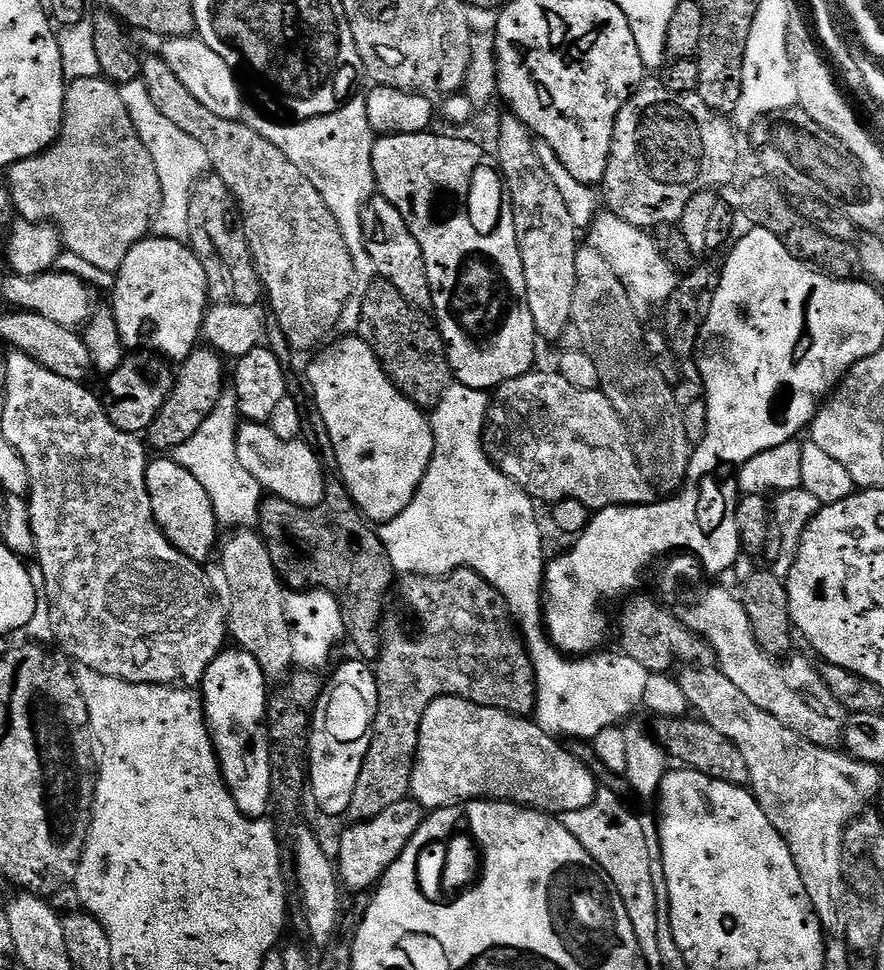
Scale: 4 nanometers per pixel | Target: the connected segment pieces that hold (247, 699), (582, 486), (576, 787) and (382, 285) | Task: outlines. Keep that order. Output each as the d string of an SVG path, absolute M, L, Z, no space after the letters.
M232 646L210 662L202 685L204 718L208 722L216 759L220 761L220 773L224 775L224 784L238 810L251 820L267 817L272 802L269 725L266 723L270 701L268 684L269 677L264 675L262 666L254 662L250 653Z
M533 370L527 372L525 376L514 378L510 382L500 385L491 393L488 418L484 425L484 446L488 459L492 461L493 466L499 468L508 479L512 480L527 496L532 497L533 501L536 502L541 502L540 500L557 502L568 497L584 503L589 510L599 510L601 508L647 503L651 499L650 494L653 495L654 492L652 484L642 474L642 470L636 464L636 459L632 457L632 447L628 441L628 431L624 428L624 419L620 417L618 410L614 410L614 406L610 406L610 402L604 397L604 393L594 389L575 389L574 386L563 382L552 384L551 378L546 373L539 372L539 370Z
M443 696L422 714L416 761L412 771L411 799L421 808L446 808L449 804L470 800L506 800L559 817L563 812L590 806L598 791L592 772L572 752L563 748L555 736L548 736L531 719L513 716L497 708L484 708L457 696Z
M377 279L366 290L358 335L372 347L384 373L410 402L425 410L434 409L442 402L442 394L454 383L454 377L444 351L444 339L427 311L406 302L394 286Z

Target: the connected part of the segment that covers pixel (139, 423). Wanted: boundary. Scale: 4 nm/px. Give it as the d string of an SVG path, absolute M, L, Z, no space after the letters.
M134 352L127 355L118 370L108 377L106 394L102 399L108 417L118 430L143 435L158 416L175 384L175 371L169 361L155 353Z

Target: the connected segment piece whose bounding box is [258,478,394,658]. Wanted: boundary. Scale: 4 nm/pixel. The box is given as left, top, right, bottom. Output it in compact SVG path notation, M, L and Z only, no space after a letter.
M336 478L329 479L325 486L325 497L313 508L300 508L274 495L261 499L258 531L264 545L270 550L270 558L280 574L281 581L286 584L292 580L288 586L292 590L324 589L339 597L350 638L352 634L352 644L361 652L357 653L364 658L375 657L378 652L378 632L376 636L372 629L372 608L383 602L384 595L391 588L393 591L394 569L384 553L379 531L364 519L343 483Z

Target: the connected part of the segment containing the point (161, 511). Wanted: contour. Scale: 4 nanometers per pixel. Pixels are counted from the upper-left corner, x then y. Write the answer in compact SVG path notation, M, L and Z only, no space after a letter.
M156 458L146 470L146 490L150 494L150 506L158 526L164 531L164 537L175 546L186 558L195 564L207 565L212 551L217 551L216 531L218 525L214 506L210 502L210 494L198 483L198 478L186 470L186 466L178 466L171 458Z

